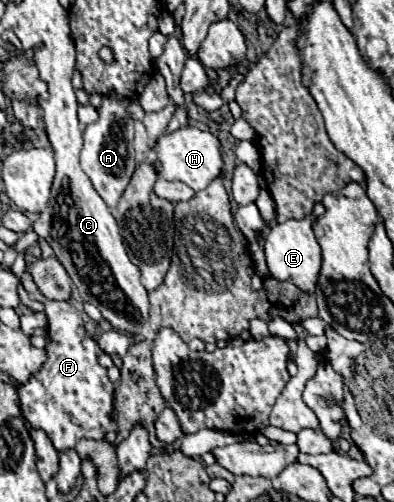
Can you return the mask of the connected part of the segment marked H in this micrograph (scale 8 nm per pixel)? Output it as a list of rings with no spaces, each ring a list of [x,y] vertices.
[[[196,127],[178,129],[176,133],[164,133],[156,143],[156,165],[160,165],[162,177],[168,181],[180,181],[192,187],[194,191],[202,191],[210,185],[212,179],[222,175],[222,145],[220,139],[210,131],[200,131]]]

